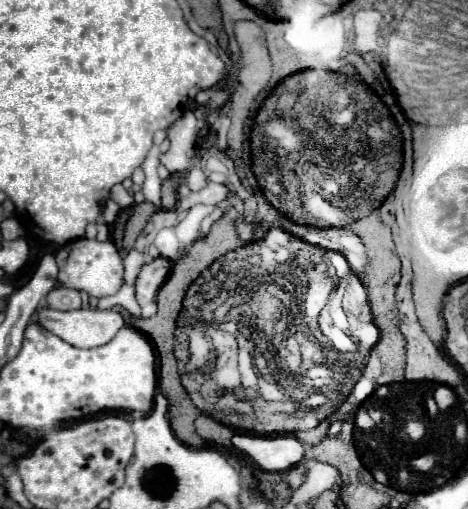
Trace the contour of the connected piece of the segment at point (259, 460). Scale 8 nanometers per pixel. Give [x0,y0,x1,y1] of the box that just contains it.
[232,433,304,471]

